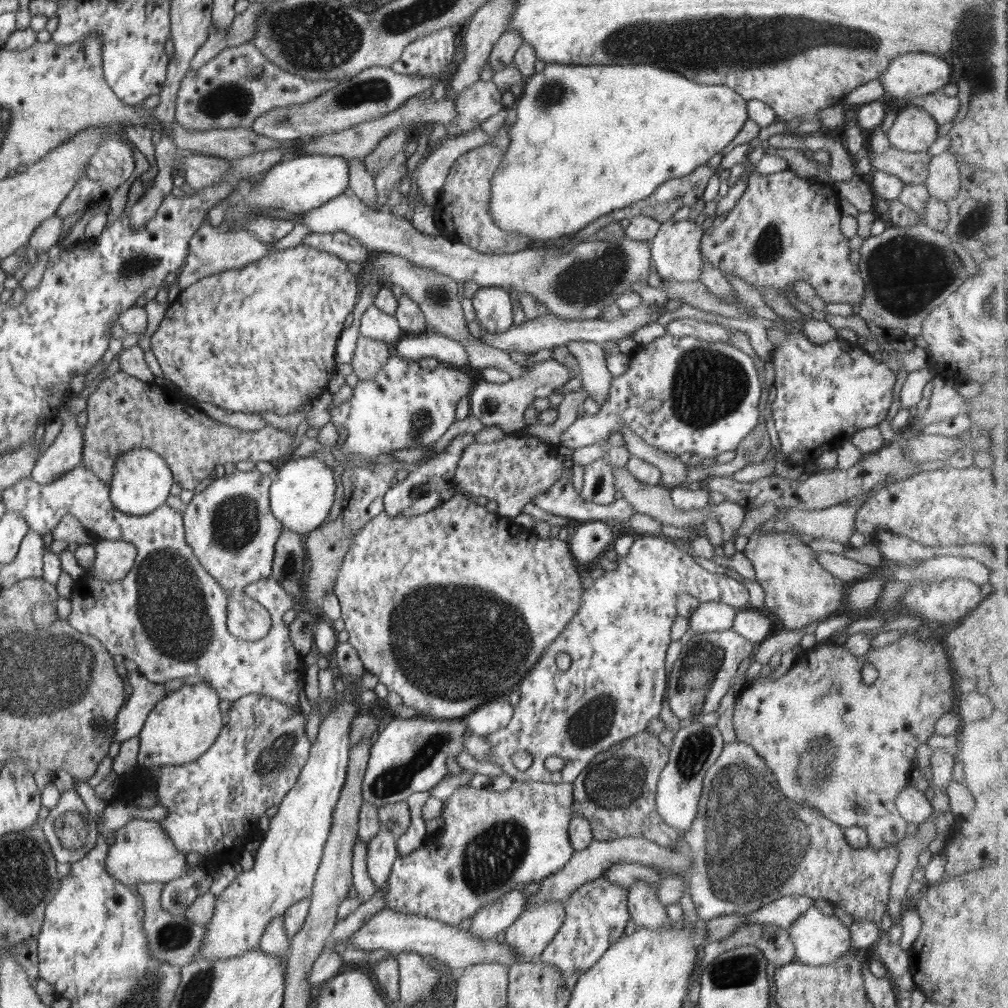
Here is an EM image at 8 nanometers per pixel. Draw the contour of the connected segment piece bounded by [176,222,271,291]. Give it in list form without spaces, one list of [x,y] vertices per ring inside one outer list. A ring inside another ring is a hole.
[[[206,222],[196,230],[190,239],[189,251],[181,271],[177,275],[176,284],[180,286],[182,291],[186,290],[202,278],[225,270],[239,269],[251,262],[256,262],[266,256],[270,248],[270,243],[258,240],[253,232],[228,231],[222,226],[213,227]]]

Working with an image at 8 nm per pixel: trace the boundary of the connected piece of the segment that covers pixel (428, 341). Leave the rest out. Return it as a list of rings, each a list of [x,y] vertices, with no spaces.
[[[438,333],[408,338],[396,343],[398,357],[402,357],[406,361],[418,363],[423,358],[432,357],[440,364],[448,364],[456,368],[468,364],[468,354],[466,354],[464,345]]]

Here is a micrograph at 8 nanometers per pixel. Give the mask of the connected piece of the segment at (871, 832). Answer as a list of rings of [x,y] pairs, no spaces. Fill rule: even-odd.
[[[910,635],[902,637],[900,640],[890,643],[879,649],[870,648],[865,660],[858,660],[844,646],[832,643],[820,642],[810,650],[802,650],[795,658],[791,669],[778,679],[766,677],[760,682],[748,685],[735,697],[735,707],[733,710],[733,727],[736,740],[749,744],[765,760],[765,765],[771,770],[771,774],[781,786],[781,792],[790,801],[798,805],[808,805],[808,807],[818,808],[818,811],[828,818],[828,820],[838,824],[843,829],[849,827],[862,827],[868,833],[869,845],[876,849],[888,849],[891,845],[900,843],[906,837],[908,824],[900,816],[896,808],[896,797],[898,793],[908,785],[908,777],[914,767],[916,760],[916,748],[924,744],[935,733],[937,720],[949,711],[956,709],[957,676],[949,664],[949,657],[943,644],[934,644],[926,637]],[[865,662],[873,664],[878,670],[878,678],[872,684],[865,684],[862,681],[861,668]]]

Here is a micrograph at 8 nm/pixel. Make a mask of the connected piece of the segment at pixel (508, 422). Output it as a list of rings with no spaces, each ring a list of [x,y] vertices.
[[[549,359],[528,368],[528,373],[522,379],[510,379],[503,384],[482,380],[468,397],[470,416],[478,418],[484,425],[499,425],[506,433],[519,432],[526,426],[524,413],[532,406],[532,402],[536,398],[548,397],[554,389],[562,389],[572,376],[568,366]]]

